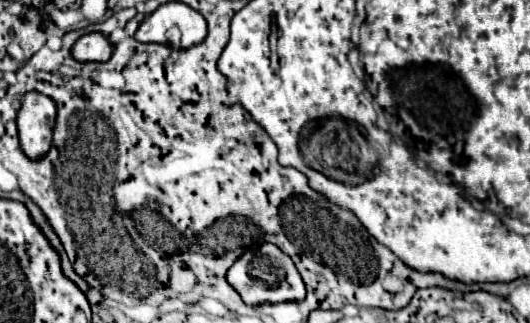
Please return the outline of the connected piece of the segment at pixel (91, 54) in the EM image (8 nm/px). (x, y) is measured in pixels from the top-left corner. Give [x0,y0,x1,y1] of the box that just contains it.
[71,32,113,62]

